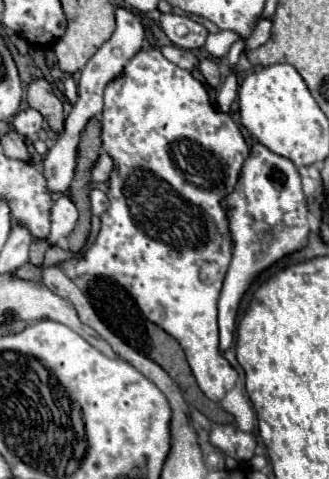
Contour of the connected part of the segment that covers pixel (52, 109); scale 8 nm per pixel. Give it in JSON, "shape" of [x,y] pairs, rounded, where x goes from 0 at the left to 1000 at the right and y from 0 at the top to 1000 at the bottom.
{"shape":[[[100,165],[82,182],[82,215],[112,228],[167,278],[191,273],[191,215],[167,203],[155,177],[137,165]]]}

